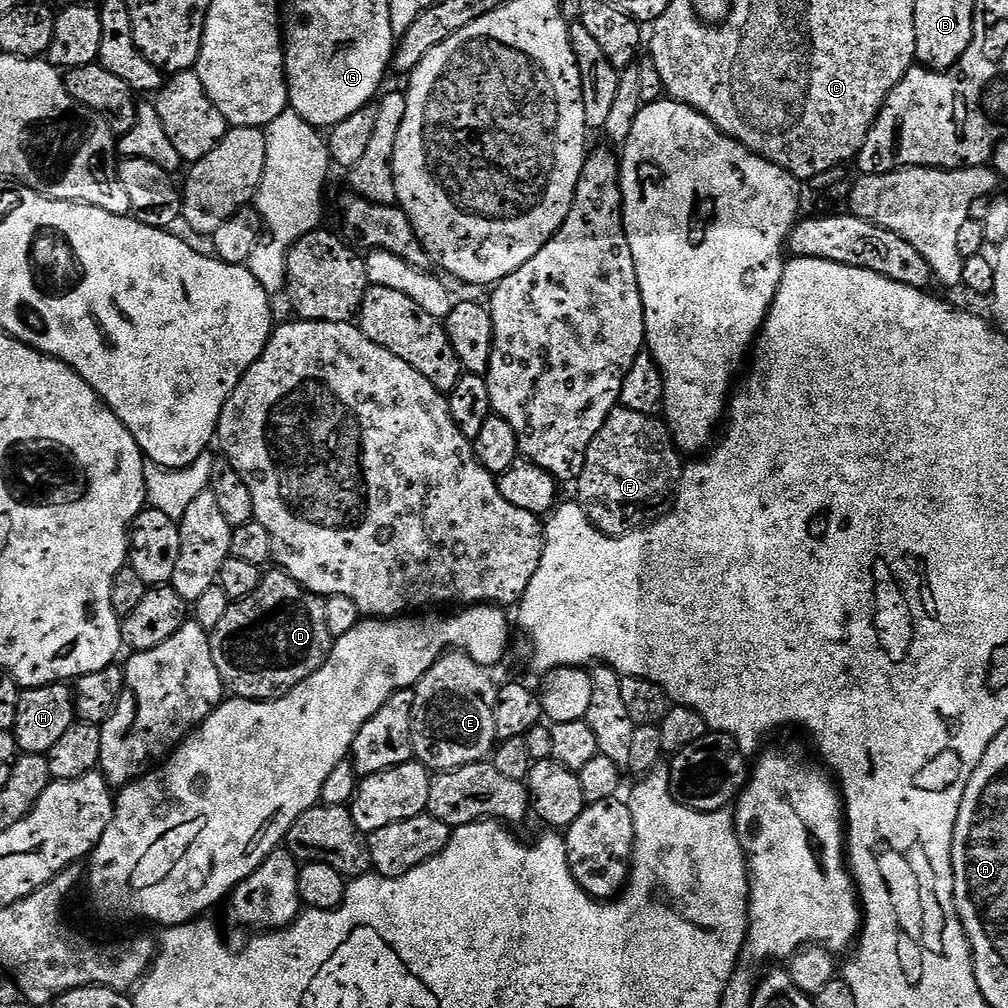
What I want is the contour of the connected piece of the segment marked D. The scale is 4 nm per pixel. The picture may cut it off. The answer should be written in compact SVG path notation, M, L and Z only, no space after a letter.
M275 570L263 573L258 590L246 598L229 603L222 622L211 629L212 653L225 685L241 700L277 700L292 688L309 680L332 652L334 638L326 626L324 600L309 592L289 572Z

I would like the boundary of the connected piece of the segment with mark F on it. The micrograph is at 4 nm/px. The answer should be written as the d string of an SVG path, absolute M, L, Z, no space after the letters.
M618 406L606 418L602 430L594 434L594 442L590 442L586 450L582 474L574 481L574 488L580 495L579 503L604 535L625 536L627 532L645 527L671 513L676 494L680 490L680 481L684 479L686 461L683 458L685 459L676 443L676 437L672 435L671 427L659 415L647 416Z

